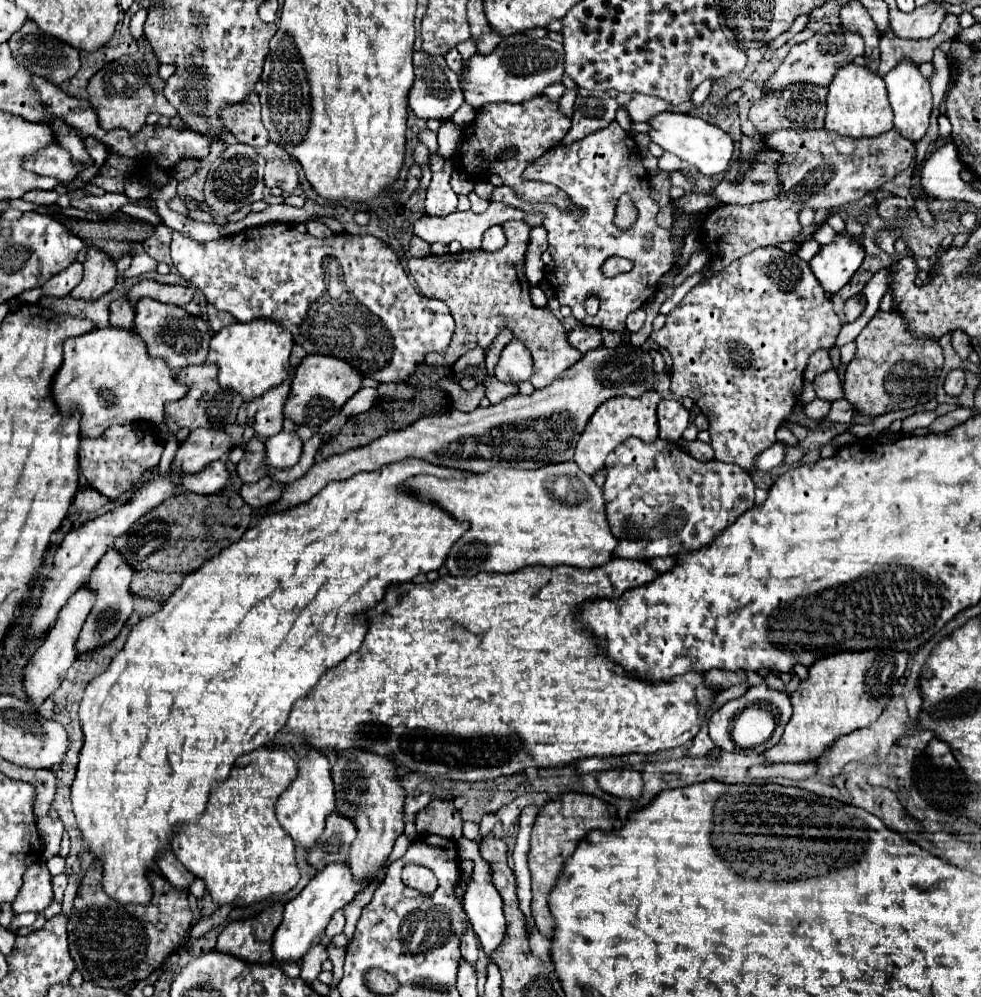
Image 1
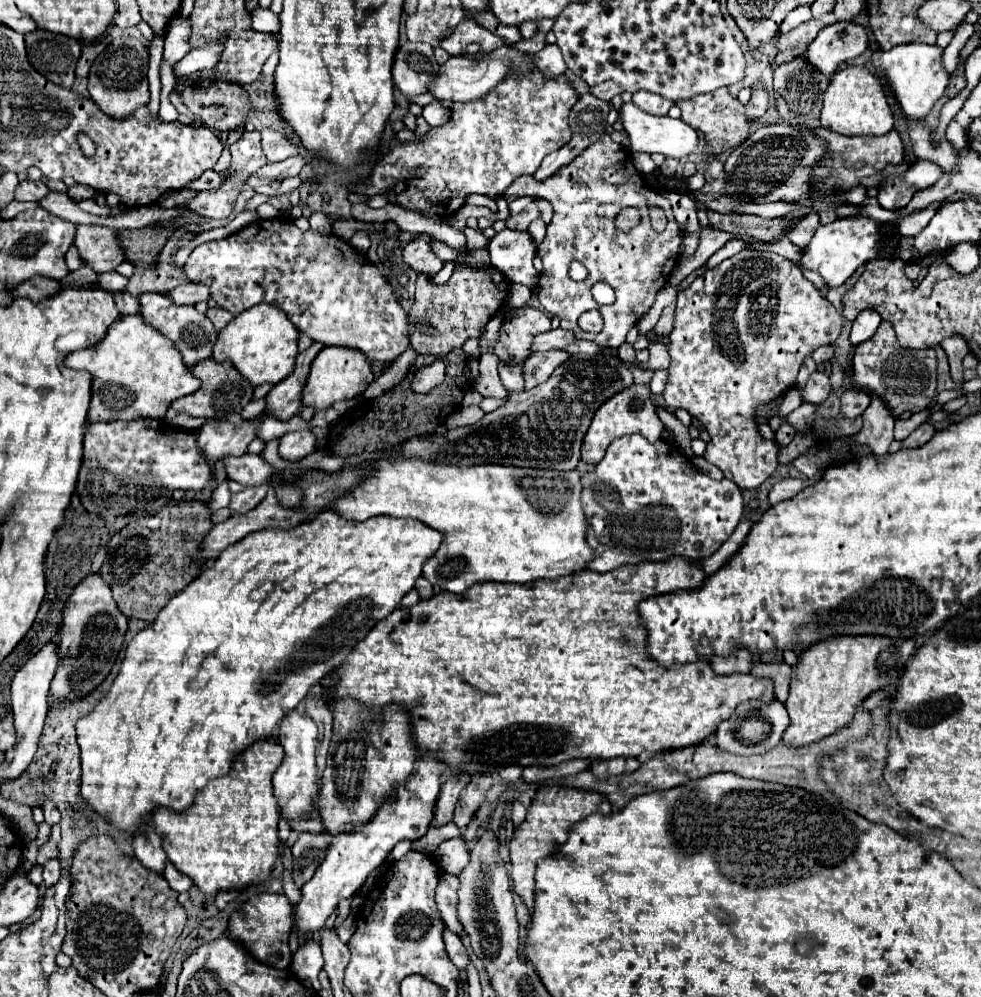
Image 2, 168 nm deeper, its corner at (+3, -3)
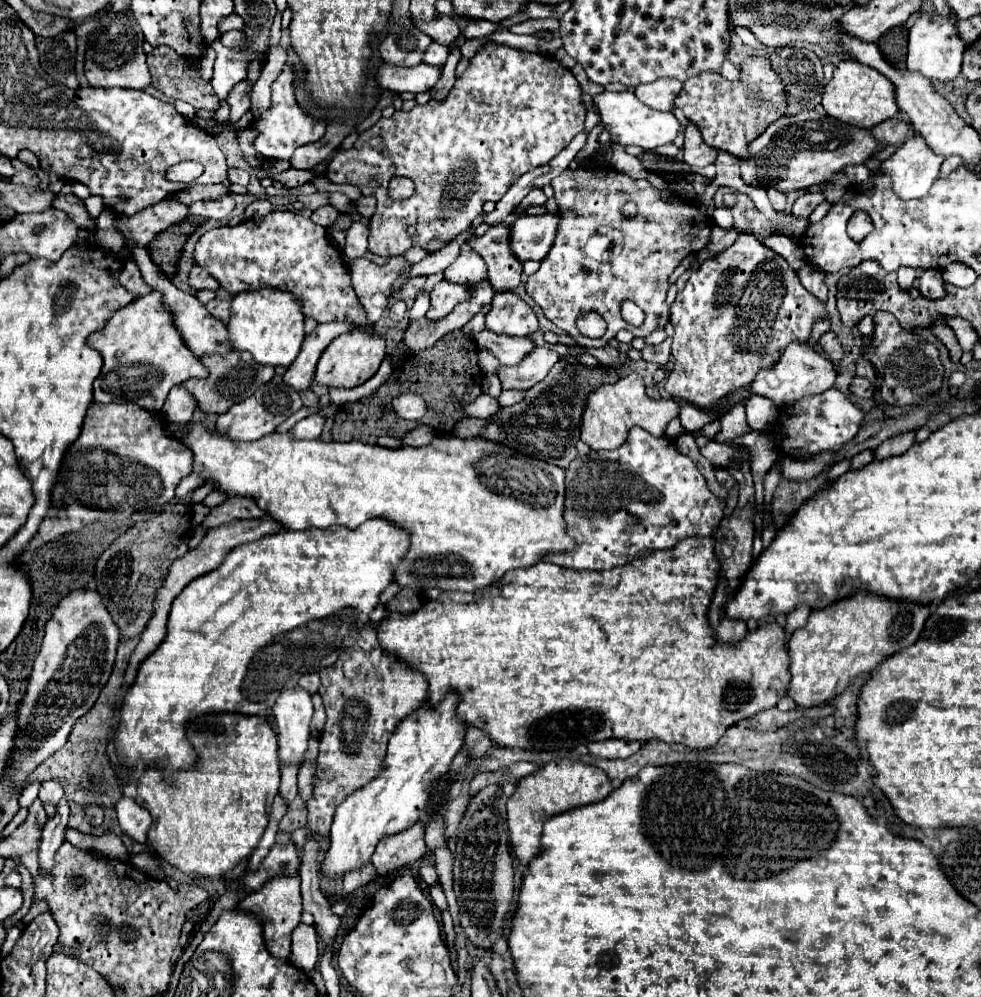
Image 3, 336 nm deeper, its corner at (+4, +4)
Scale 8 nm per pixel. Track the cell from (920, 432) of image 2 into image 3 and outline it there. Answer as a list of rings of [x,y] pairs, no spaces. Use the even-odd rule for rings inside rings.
[[[905,433],[905,435],[897,435],[893,439],[887,439],[885,443],[881,443],[875,449],[875,459],[887,459],[887,457],[903,455],[913,443],[915,443],[915,433]]]

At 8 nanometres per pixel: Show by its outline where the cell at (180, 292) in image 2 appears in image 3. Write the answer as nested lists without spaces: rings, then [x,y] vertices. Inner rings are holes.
[[[195,265],[193,267],[193,271],[191,271],[191,275],[189,275],[189,285],[191,285],[191,289],[195,289],[195,291],[199,291],[199,289],[217,289],[219,287],[219,283],[217,283],[217,279],[207,271],[207,269],[203,269],[203,267],[199,267],[199,265]]]

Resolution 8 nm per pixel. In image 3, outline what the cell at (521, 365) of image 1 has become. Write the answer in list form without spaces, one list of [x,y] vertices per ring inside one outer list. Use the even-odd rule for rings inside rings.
[[[495,293],[493,307],[487,313],[487,329],[495,333],[505,333],[513,337],[525,337],[537,331],[537,317],[533,309],[519,299],[515,293]]]

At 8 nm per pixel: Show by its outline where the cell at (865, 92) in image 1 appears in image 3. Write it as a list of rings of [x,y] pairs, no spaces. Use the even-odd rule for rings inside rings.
[[[839,61],[835,65],[833,79],[823,87],[821,103],[829,117],[855,125],[855,127],[863,127],[863,129],[871,129],[879,125],[881,121],[895,117],[899,111],[893,83],[879,71],[873,71],[871,67],[865,67],[857,61]]]

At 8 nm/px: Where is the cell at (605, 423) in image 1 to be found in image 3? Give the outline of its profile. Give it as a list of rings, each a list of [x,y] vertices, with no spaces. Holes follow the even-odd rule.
[[[629,373],[615,385],[603,385],[589,395],[581,417],[581,441],[587,443],[591,449],[617,449],[625,443],[629,429],[635,425],[657,437],[663,437],[669,421],[677,415],[679,403],[675,399],[649,399],[645,395],[643,377],[637,373]]]

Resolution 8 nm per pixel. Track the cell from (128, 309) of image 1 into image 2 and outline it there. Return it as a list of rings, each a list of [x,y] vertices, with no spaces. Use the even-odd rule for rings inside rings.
[[[118,292],[114,296],[114,302],[116,302],[118,310],[120,310],[120,316],[132,316],[132,314],[138,314],[138,310],[140,310],[138,298],[134,298],[134,296],[126,294],[126,292]]]

